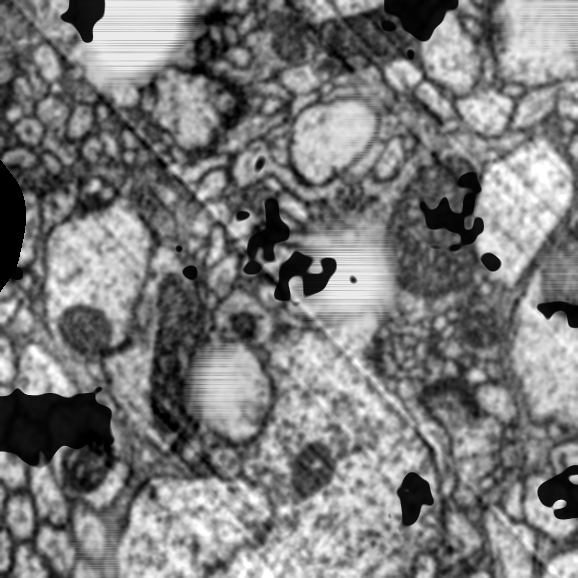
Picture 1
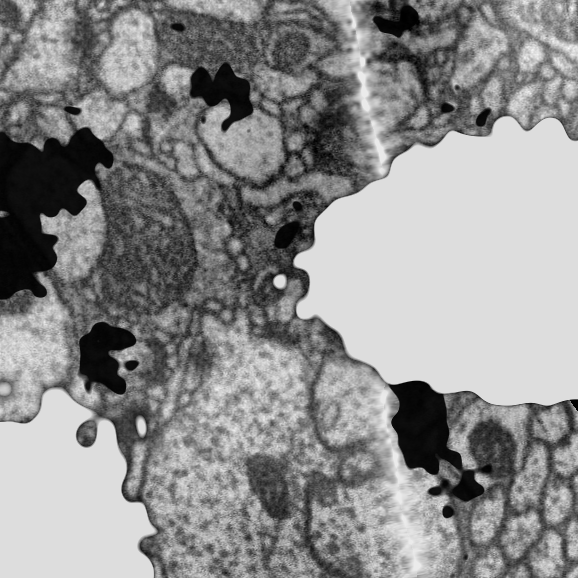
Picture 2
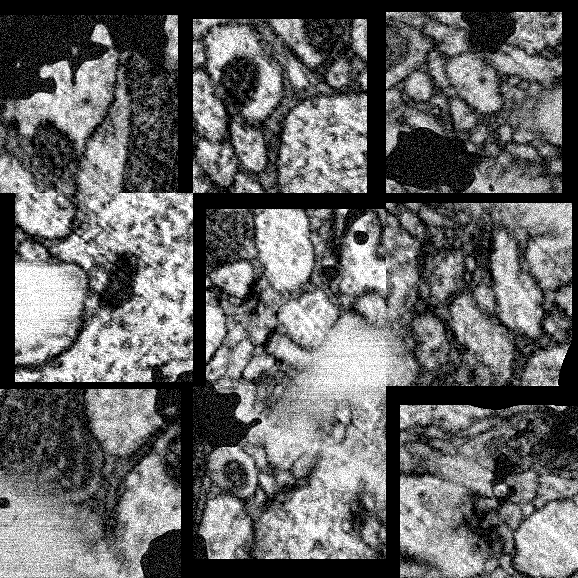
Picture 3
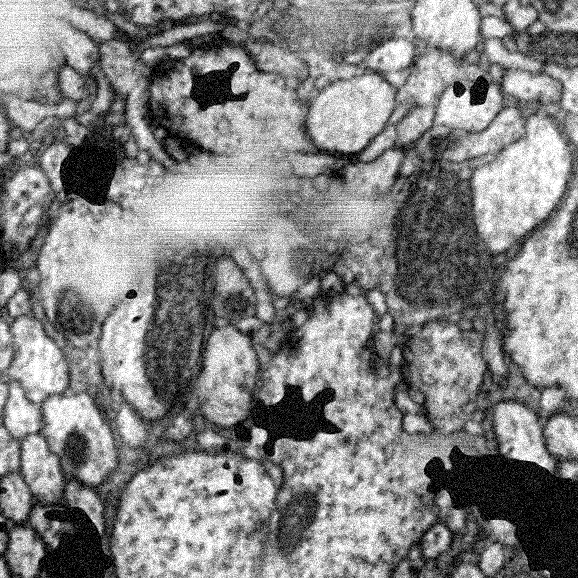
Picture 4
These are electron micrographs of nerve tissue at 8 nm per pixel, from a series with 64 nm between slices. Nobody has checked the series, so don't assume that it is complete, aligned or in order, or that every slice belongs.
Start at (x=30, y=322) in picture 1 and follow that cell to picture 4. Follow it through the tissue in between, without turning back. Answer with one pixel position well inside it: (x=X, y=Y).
(x=19, y=305)

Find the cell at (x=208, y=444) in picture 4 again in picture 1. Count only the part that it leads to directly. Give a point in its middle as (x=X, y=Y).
(x=225, y=463)

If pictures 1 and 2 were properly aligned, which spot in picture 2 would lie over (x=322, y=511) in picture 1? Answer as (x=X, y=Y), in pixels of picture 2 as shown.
(x=256, y=520)

